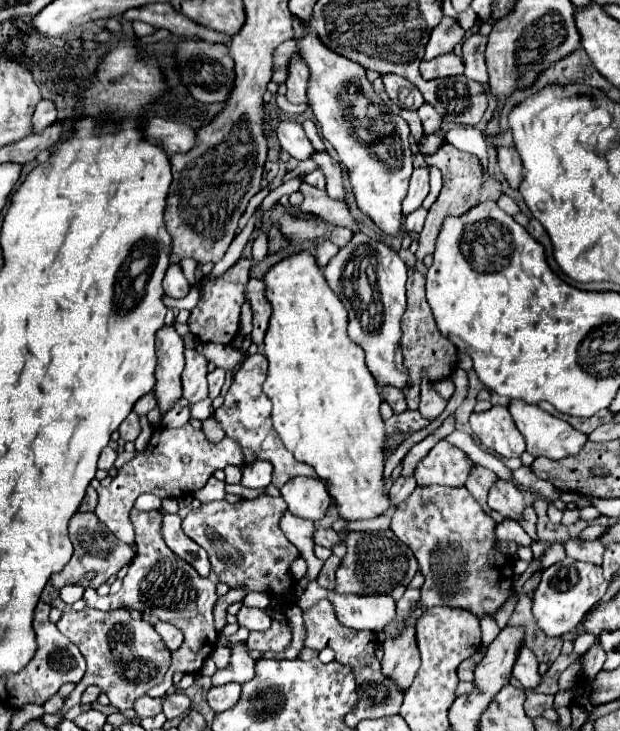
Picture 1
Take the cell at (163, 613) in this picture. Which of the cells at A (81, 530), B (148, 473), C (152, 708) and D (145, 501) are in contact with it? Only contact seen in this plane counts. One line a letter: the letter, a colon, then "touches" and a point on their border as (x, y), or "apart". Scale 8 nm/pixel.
A: touches (134, 555)
B: touches (132, 526)
C: touches (155, 696)
D: touches (146, 510)

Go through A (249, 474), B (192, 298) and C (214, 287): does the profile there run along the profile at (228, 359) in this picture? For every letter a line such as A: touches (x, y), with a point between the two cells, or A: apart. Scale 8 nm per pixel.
A: apart
B: apart
C: touches (220, 343)

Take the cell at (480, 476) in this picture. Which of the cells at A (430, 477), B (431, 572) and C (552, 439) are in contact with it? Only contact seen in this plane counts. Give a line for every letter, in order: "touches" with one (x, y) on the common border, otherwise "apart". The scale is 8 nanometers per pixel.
A: touches (469, 474)
B: touches (479, 505)
C: apart

